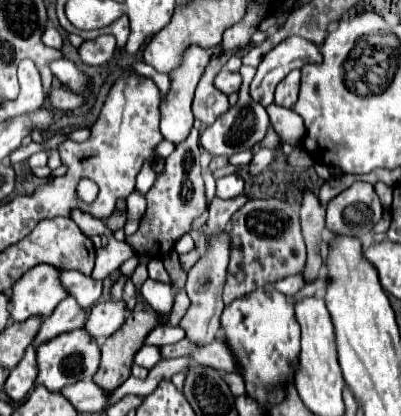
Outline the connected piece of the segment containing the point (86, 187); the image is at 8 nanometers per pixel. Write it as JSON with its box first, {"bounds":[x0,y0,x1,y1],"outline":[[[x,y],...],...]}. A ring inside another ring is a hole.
{"bounds":[76,179,98,203],"outline":[[[80,179],[80,183],[76,185],[76,195],[78,195],[80,201],[92,203],[96,199],[96,195],[98,195],[98,185],[94,181],[90,181],[90,179]]]}

